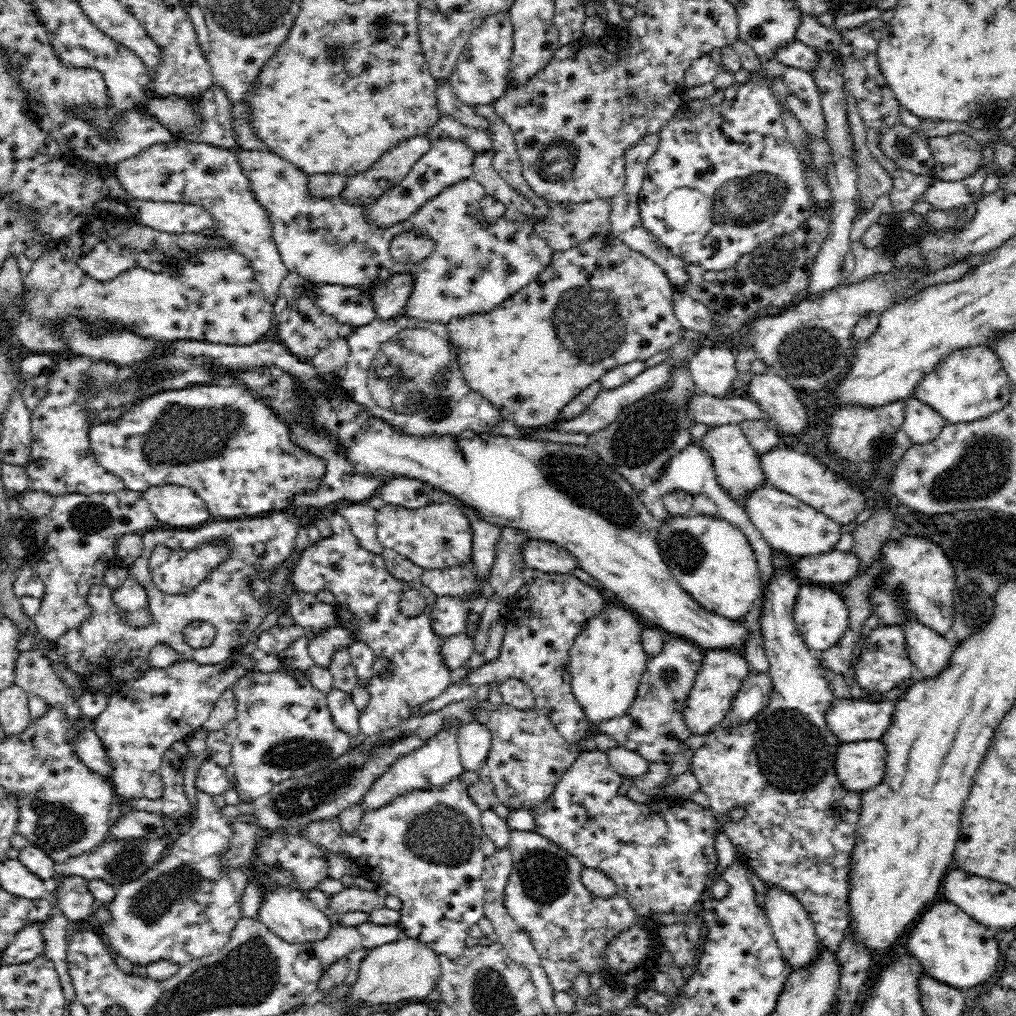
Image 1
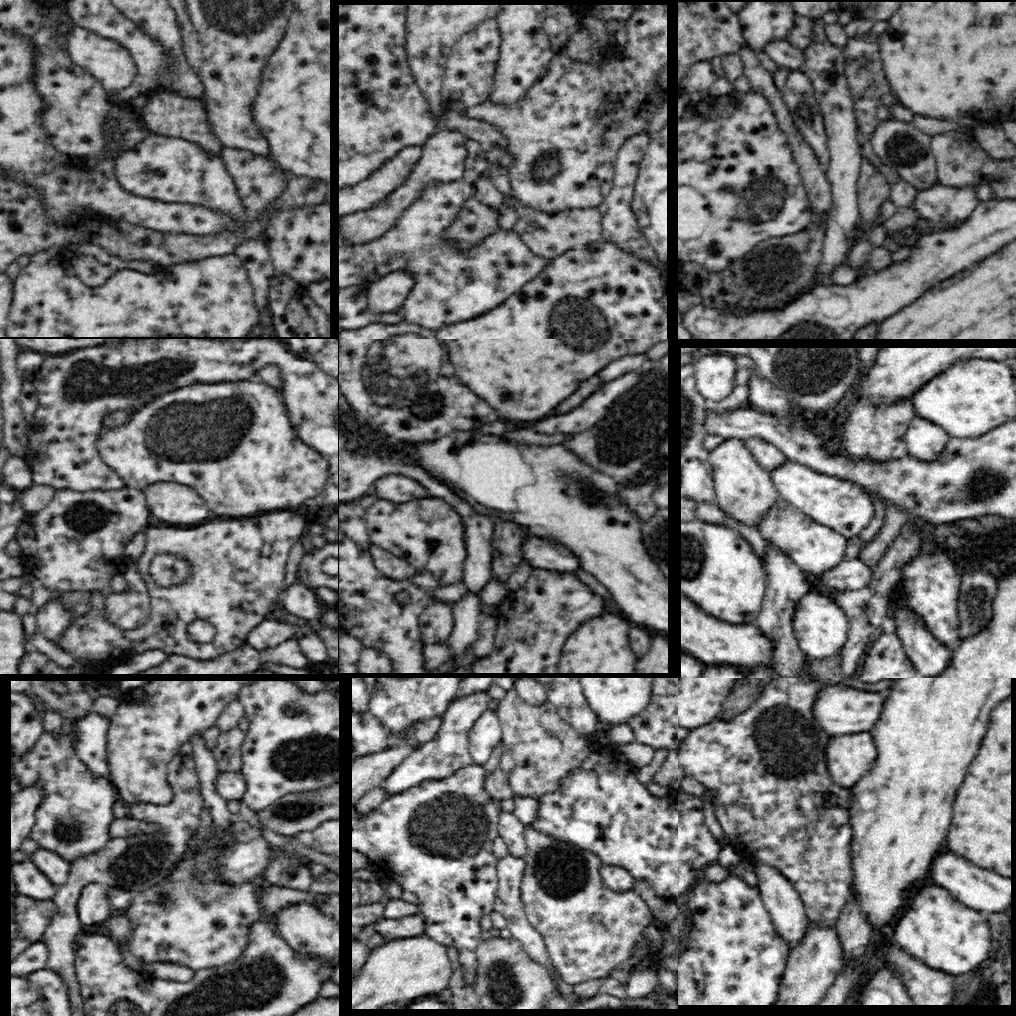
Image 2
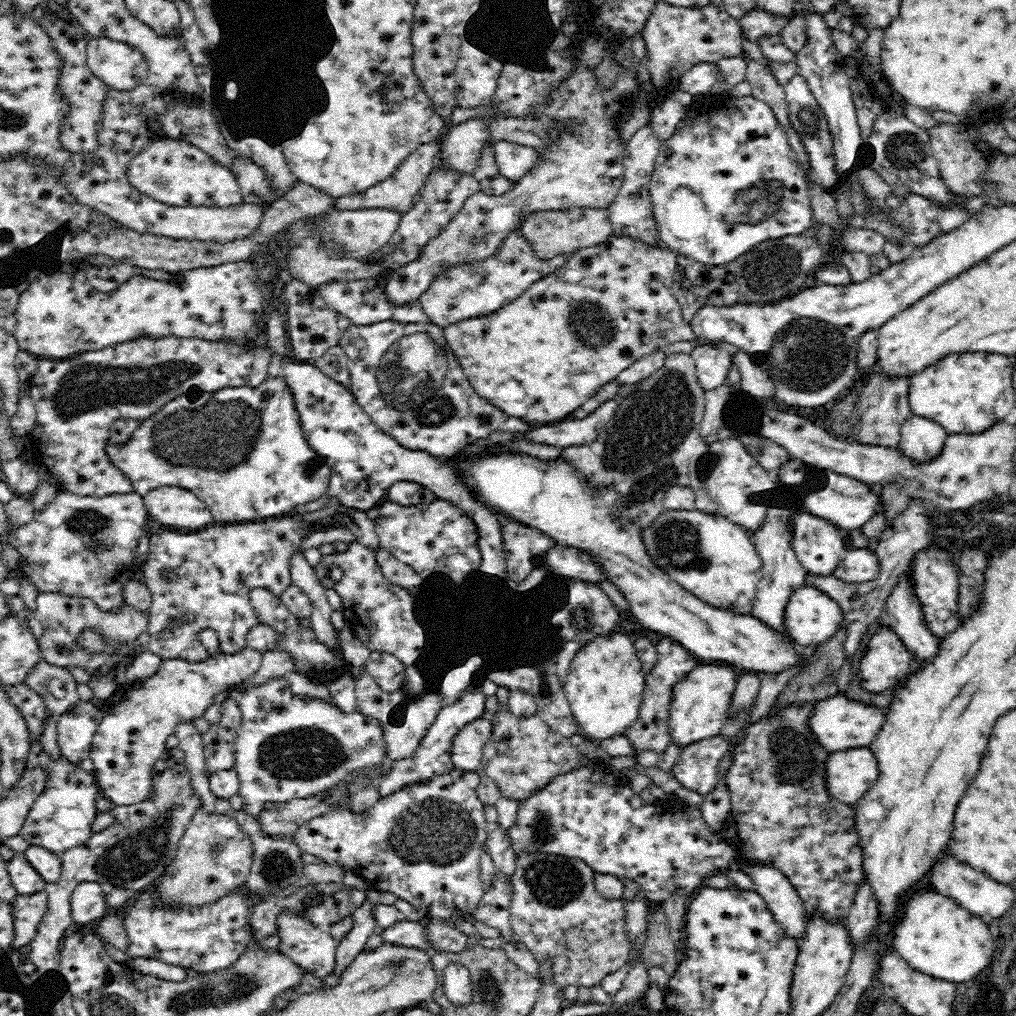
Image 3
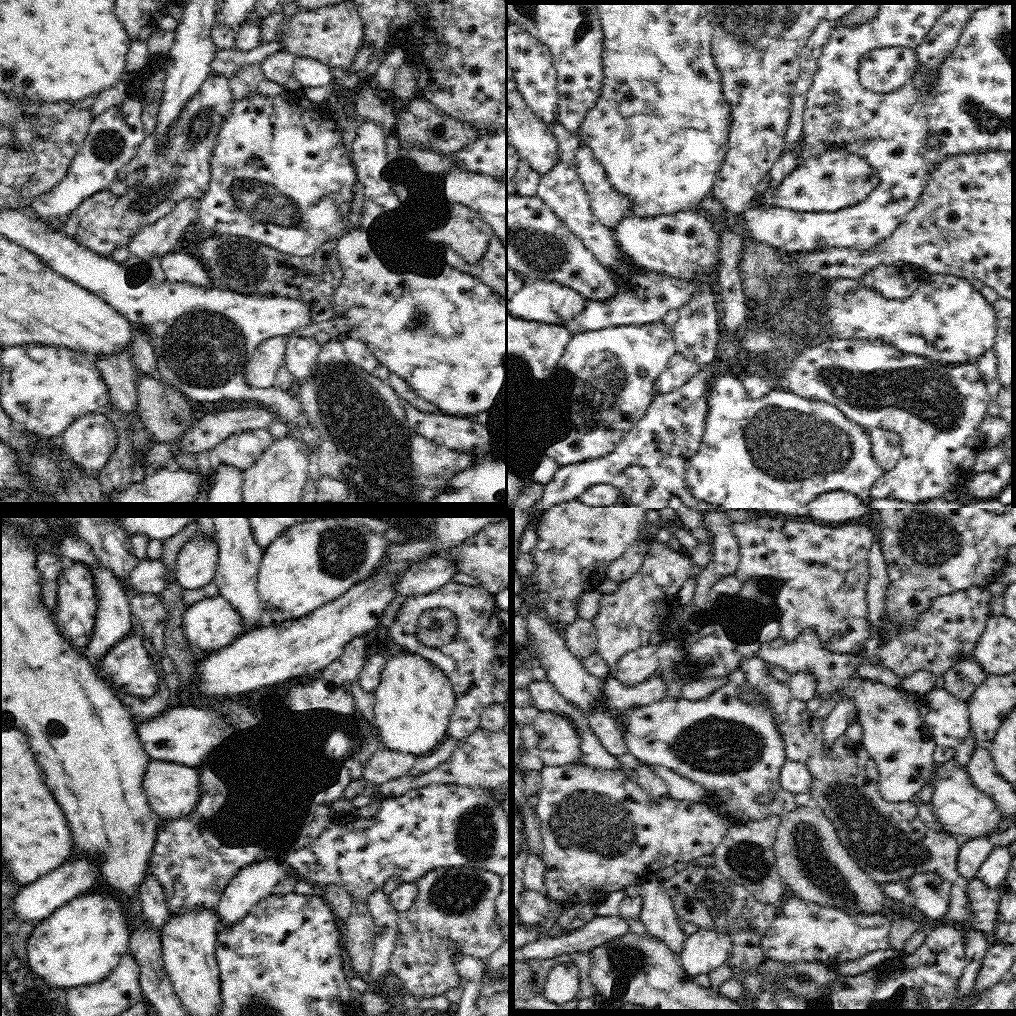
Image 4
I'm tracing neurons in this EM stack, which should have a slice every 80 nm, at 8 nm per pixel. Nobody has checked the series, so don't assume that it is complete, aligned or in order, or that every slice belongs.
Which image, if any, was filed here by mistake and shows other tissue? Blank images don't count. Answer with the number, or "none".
none

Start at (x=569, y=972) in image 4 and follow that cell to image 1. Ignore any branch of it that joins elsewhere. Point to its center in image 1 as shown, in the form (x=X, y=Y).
(x=425, y=848)

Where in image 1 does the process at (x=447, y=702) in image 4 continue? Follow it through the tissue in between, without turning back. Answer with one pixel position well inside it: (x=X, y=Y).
(x=607, y=662)

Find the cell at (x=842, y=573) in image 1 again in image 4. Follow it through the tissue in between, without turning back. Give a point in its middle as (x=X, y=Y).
(x=149, y=576)

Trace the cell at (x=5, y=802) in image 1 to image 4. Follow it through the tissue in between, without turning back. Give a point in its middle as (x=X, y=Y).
(x=980, y=769)

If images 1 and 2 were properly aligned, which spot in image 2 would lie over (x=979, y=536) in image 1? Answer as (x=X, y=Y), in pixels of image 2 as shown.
(x=982, y=545)

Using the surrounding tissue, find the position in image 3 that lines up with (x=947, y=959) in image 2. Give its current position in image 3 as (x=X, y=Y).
(x=952, y=970)

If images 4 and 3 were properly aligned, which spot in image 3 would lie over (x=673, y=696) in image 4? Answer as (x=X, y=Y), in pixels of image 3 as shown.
(x=348, y=704)

